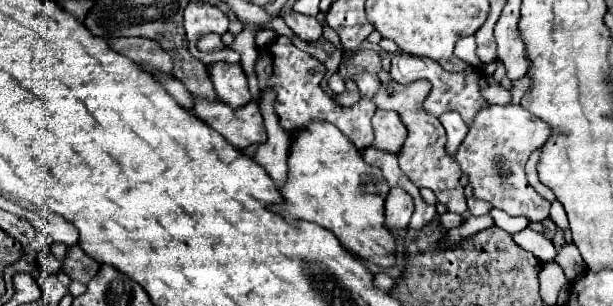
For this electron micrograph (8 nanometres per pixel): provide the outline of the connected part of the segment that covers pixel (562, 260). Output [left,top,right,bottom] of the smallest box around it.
[556,242,586,282]

